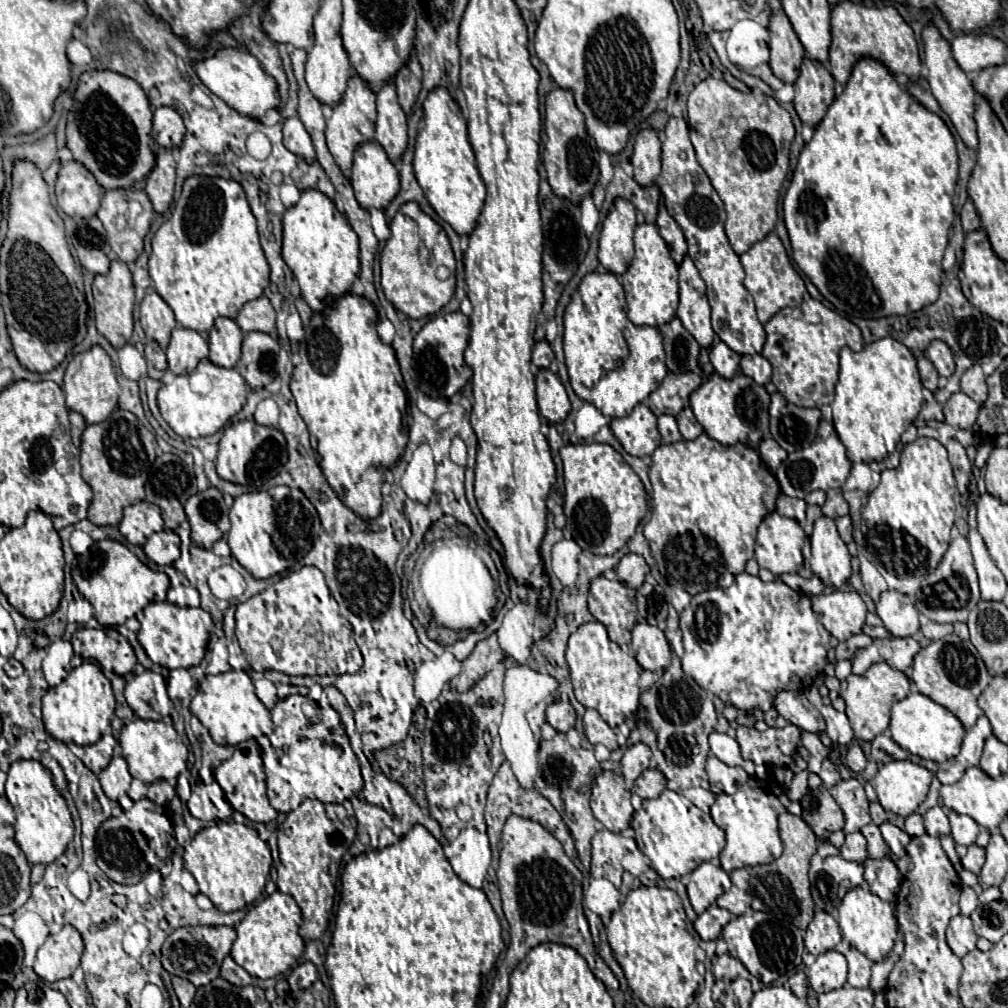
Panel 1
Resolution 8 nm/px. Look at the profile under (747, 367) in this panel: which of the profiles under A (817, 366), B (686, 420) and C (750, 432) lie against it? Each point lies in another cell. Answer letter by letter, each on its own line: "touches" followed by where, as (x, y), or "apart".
A: touches (770, 365)
B: apart
C: touches (757, 382)

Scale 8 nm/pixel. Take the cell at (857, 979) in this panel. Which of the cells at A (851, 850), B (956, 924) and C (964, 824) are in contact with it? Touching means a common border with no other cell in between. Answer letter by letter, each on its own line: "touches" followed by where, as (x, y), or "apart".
A: apart
B: apart
C: apart

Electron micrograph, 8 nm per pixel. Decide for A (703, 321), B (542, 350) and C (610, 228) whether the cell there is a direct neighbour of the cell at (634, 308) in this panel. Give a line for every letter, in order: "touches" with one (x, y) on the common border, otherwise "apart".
A: touches (678, 290)
B: apart
C: touches (634, 251)

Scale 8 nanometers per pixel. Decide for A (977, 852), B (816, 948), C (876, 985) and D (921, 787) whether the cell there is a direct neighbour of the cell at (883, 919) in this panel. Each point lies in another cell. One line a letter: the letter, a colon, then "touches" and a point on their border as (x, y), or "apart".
A: apart
B: touches (839, 928)
C: touches (888, 952)
D: apart

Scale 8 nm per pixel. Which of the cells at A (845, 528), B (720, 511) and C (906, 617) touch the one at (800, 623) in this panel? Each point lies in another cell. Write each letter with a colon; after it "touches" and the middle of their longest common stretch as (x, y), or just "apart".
A: apart
B: touches (720, 587)
C: apart

